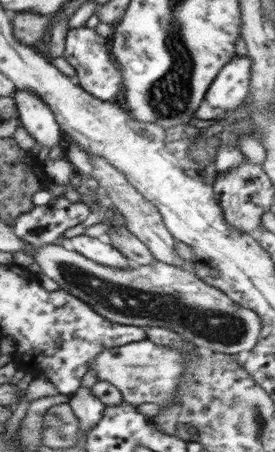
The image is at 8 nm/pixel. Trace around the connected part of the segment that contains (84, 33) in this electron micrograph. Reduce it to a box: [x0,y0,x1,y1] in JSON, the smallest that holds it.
[63,25,123,102]

